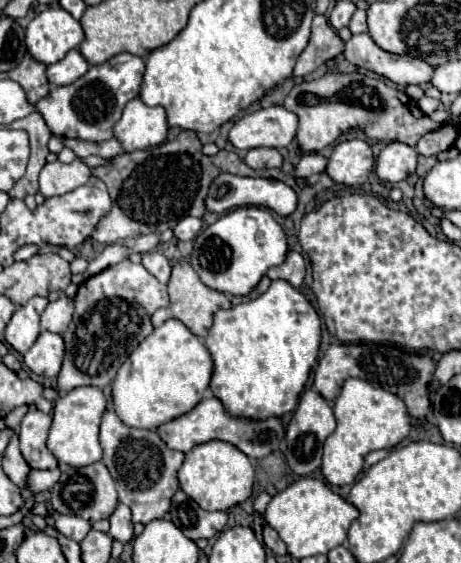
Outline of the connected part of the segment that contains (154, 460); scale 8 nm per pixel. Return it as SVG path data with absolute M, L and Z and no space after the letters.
M107 410L101 418L101 432L99 432L99 442L103 446L103 464L109 468L117 492L119 492L119 502L127 504L133 512L133 522L151 522L157 518L163 518L169 512L171 496L177 492L179 482L177 482L177 470L183 464L183 452L167 448L167 444L157 436L155 430L137 430L131 426L125 426L119 416L113 410Z

